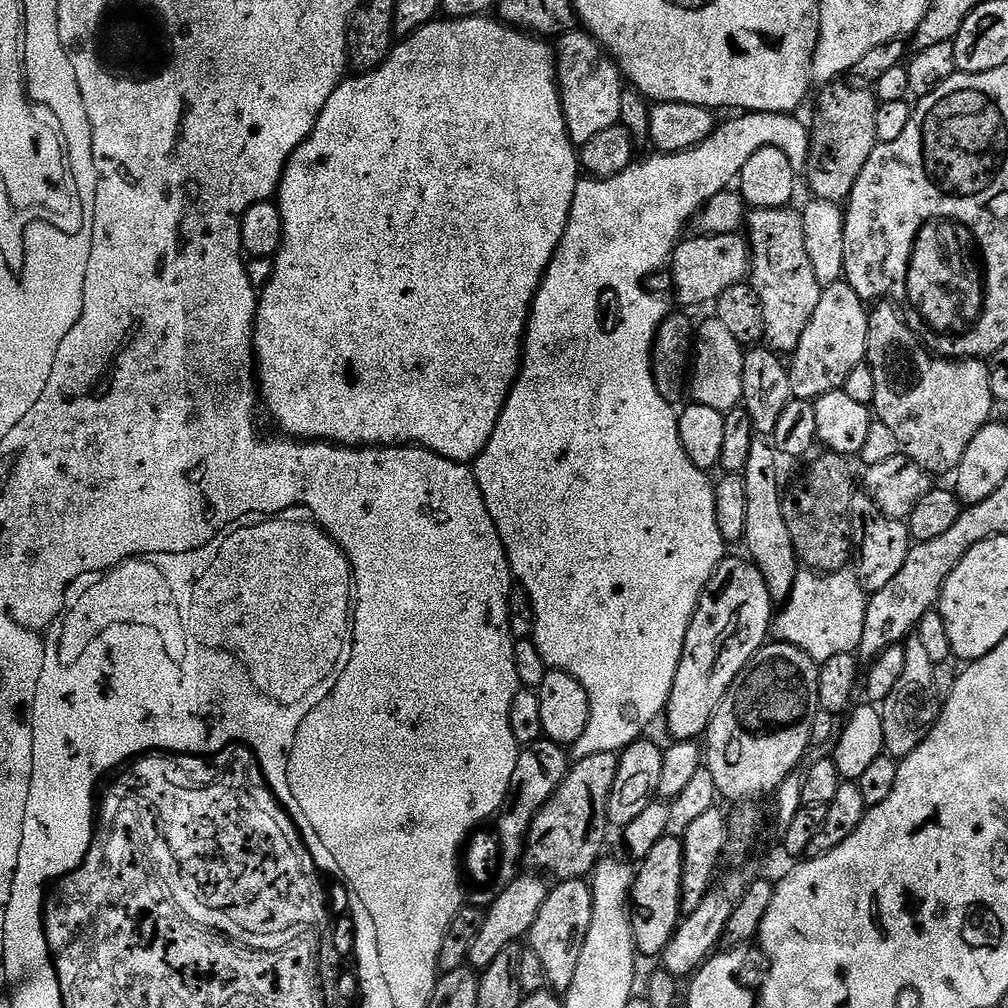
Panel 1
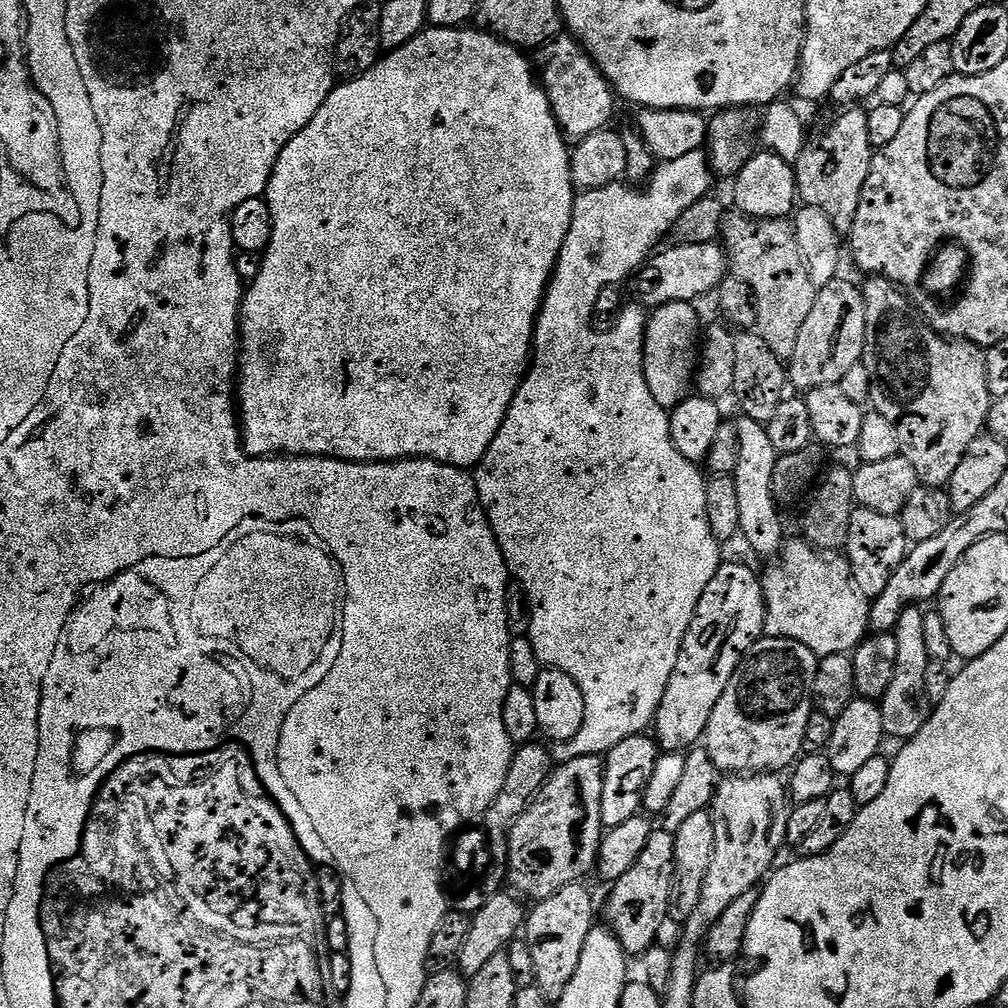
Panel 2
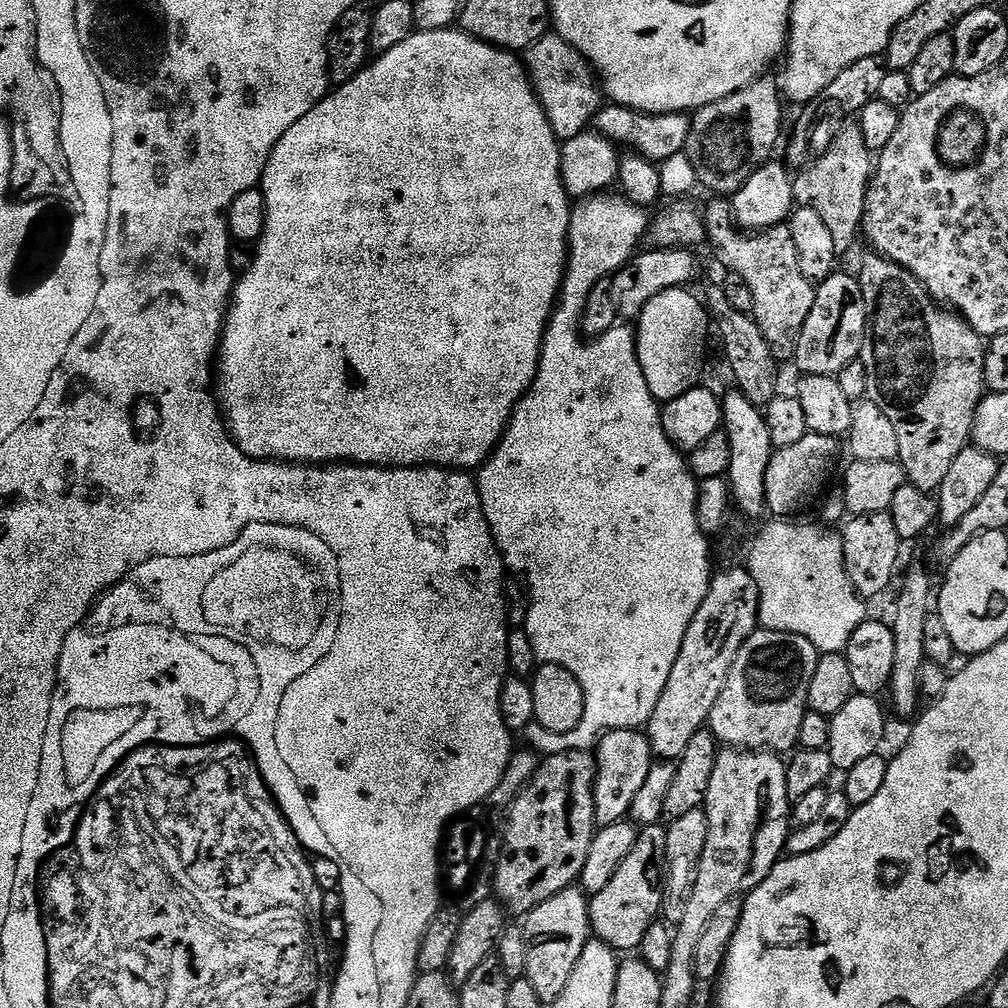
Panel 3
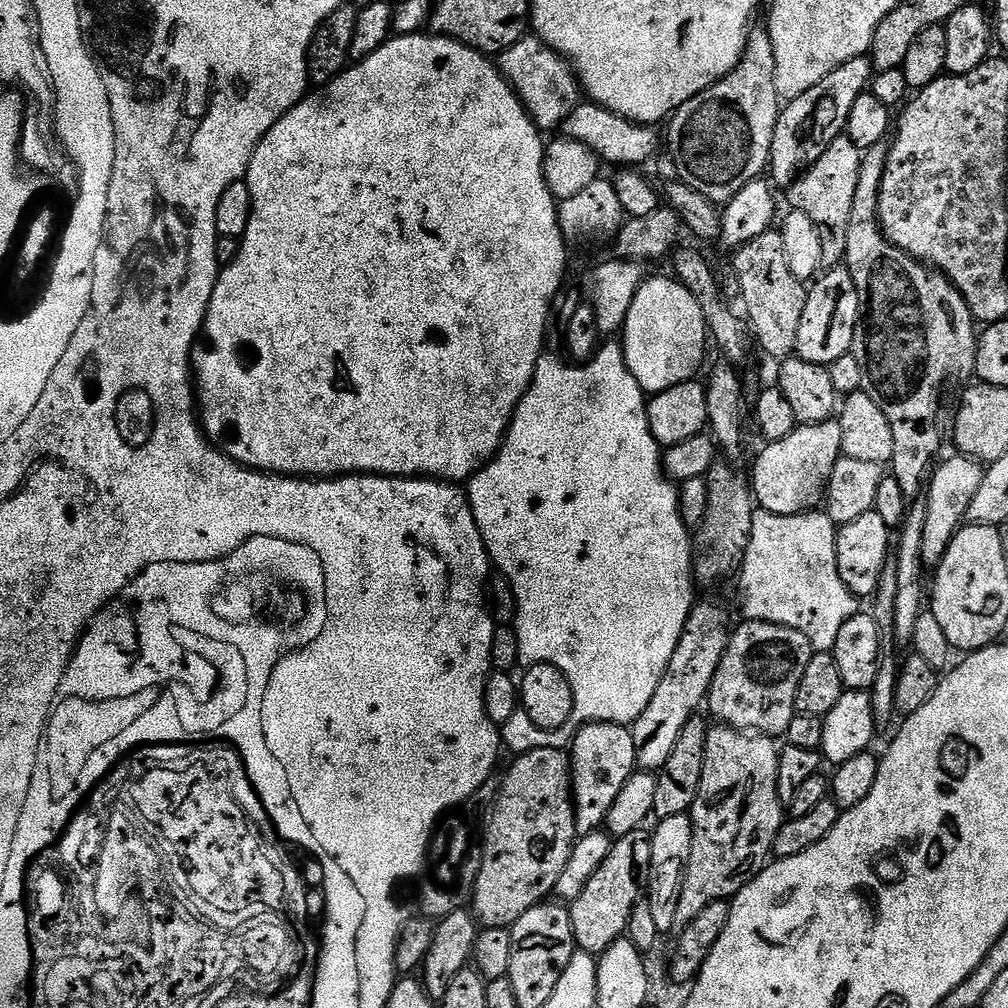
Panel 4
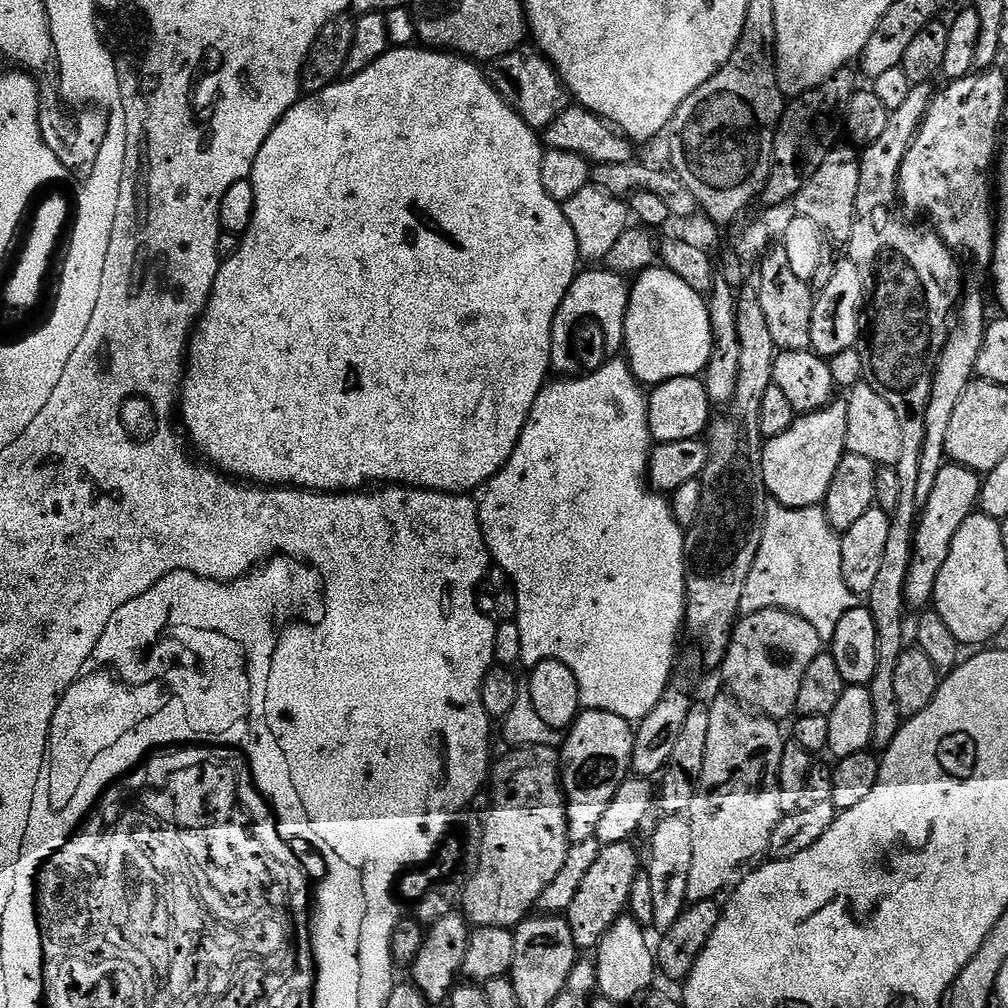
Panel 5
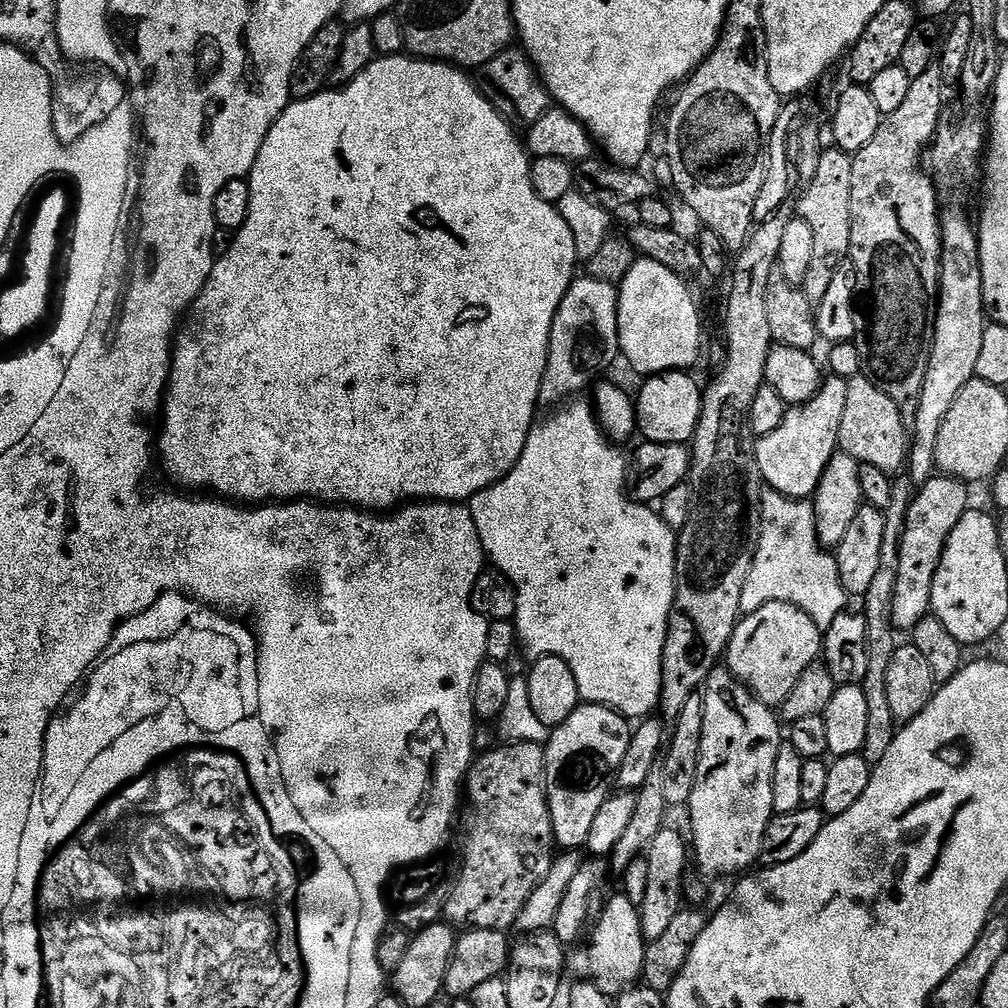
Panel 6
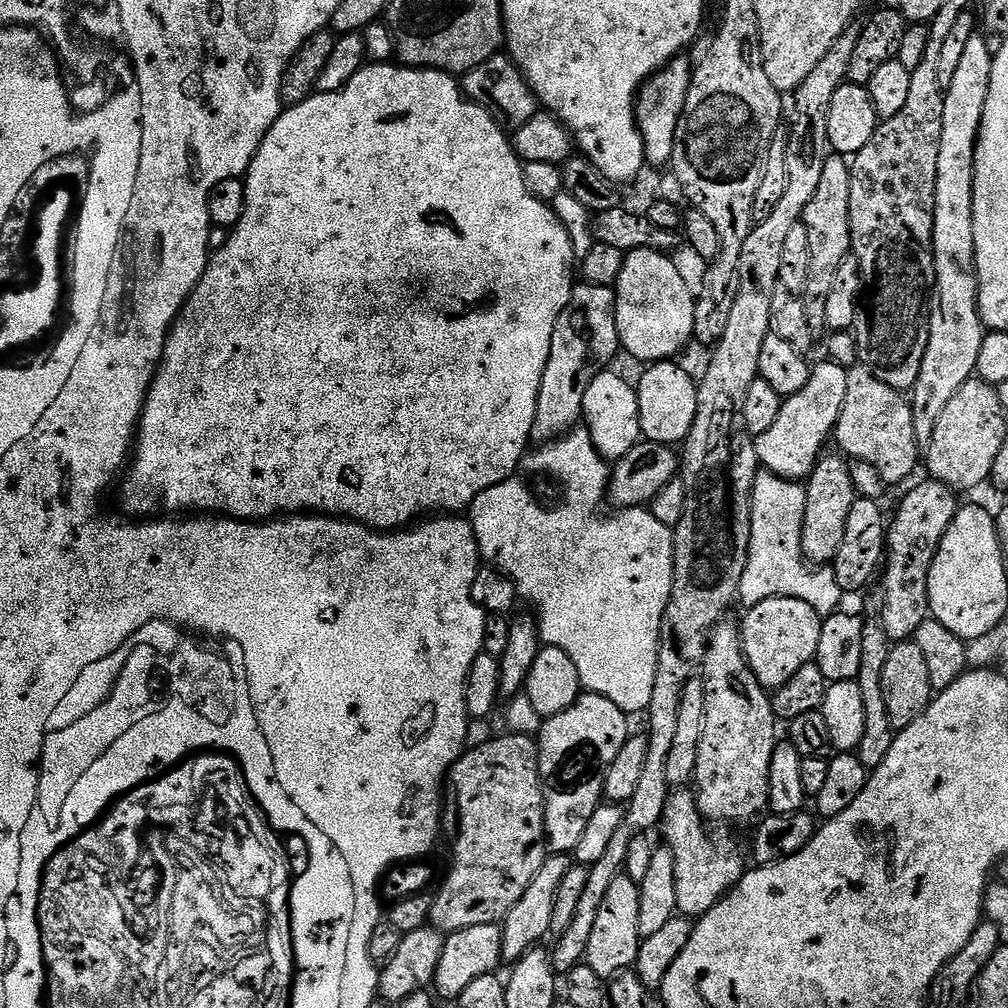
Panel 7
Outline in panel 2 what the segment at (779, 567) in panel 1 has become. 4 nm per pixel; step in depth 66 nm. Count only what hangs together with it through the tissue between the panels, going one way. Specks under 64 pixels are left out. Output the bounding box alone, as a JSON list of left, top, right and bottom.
[730,418,784,556]

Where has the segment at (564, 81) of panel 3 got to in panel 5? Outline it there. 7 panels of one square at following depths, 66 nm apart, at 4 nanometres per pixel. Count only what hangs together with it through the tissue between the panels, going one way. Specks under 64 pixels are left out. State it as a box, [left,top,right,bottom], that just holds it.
[486,50,570,130]

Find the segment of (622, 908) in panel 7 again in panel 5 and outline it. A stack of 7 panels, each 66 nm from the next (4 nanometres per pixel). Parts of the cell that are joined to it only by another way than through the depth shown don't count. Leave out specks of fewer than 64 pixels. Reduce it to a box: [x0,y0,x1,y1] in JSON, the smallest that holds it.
[594,914,657,1006]

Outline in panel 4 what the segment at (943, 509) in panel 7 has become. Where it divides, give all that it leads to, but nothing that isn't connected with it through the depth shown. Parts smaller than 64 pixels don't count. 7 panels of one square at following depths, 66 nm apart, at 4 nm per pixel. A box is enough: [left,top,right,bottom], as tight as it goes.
[922,454,986,570]

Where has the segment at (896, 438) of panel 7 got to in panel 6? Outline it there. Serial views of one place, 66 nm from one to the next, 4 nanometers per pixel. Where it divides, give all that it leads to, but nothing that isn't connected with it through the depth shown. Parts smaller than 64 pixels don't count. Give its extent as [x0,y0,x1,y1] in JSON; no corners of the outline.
[839,374,910,474]

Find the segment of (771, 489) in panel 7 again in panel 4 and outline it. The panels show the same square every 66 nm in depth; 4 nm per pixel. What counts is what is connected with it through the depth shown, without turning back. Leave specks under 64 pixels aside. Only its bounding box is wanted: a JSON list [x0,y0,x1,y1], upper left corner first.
[744,510,858,652]

